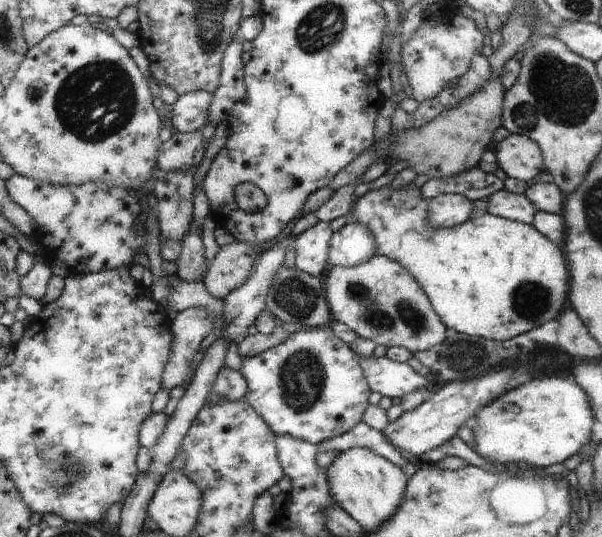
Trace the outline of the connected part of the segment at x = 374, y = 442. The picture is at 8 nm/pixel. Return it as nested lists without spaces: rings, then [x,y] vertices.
[[[363,423],[355,425],[353,430],[343,435],[343,437],[329,439],[329,441],[321,443],[321,445],[317,446],[317,450],[320,452],[343,452],[357,447],[373,451],[375,455],[380,455],[383,459],[389,460],[389,463],[392,463],[399,469],[402,469],[406,464],[411,464],[407,459],[401,456],[401,453],[397,451],[393,445],[389,445],[389,443],[385,441],[385,437],[383,437],[381,433],[373,431],[373,429],[370,429]]]

